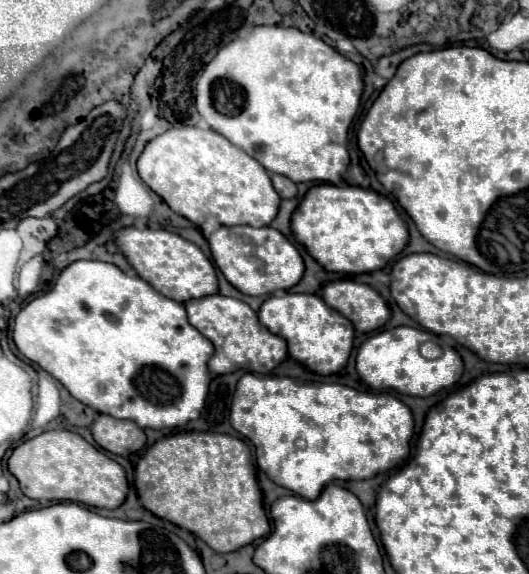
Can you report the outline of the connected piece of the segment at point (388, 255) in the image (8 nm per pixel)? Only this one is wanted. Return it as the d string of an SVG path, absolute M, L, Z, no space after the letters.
M325 182L309 188L303 202L293 212L291 230L325 270L341 274L381 270L385 268L383 260L389 262L393 256L401 254L409 240L407 224L387 196L359 186L341 188Z

